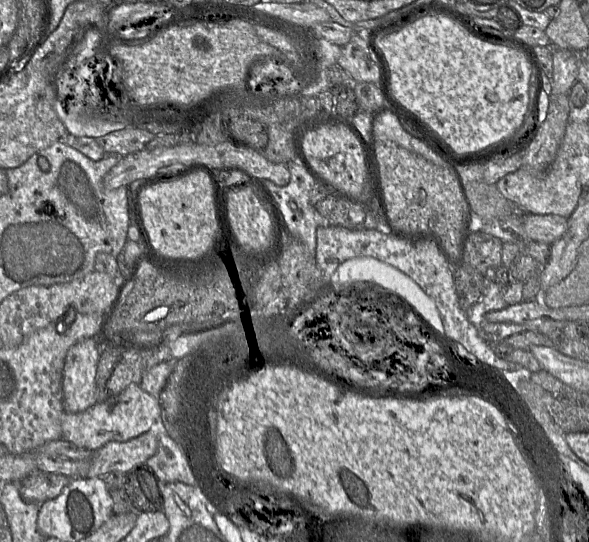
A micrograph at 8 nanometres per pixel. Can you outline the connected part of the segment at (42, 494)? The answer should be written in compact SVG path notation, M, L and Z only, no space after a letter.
M36 471L16 485L25 501L40 505L60 495L70 480L63 474Z

